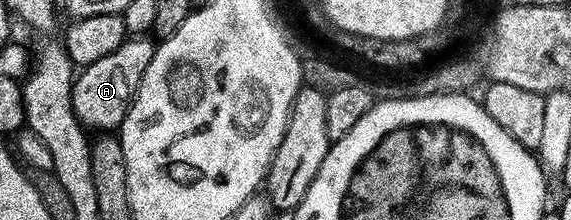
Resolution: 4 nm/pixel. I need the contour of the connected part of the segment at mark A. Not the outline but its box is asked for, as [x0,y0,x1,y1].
[71,37,157,133]

